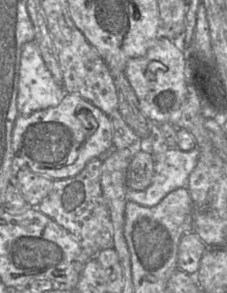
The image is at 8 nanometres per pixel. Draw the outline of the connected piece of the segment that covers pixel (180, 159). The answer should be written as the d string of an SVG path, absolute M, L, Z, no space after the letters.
M196 146L190 151L170 148L154 155L154 175L151 184L142 191L127 190L127 201L146 207L157 205L167 194L187 187L188 177L194 170L199 156Z

